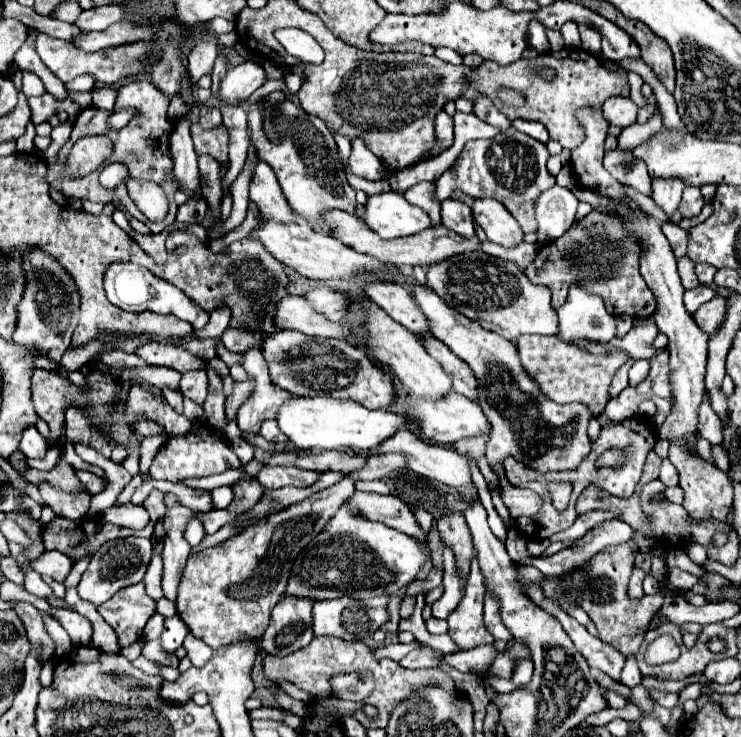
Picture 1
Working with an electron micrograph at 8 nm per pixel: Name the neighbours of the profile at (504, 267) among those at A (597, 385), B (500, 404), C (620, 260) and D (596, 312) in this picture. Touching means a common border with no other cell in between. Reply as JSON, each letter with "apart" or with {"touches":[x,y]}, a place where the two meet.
{"A":{"touches":[534,334]},"B":{"touches":[466,316]},"C":{"touches":[544,287]},"D":{"touches":[558,322]}}

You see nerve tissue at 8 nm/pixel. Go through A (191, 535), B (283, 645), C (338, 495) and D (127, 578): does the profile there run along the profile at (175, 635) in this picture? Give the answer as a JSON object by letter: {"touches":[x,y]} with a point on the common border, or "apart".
{"A":"apart","B":"apart","C":{"touches":[183,621]},"D":"apart"}

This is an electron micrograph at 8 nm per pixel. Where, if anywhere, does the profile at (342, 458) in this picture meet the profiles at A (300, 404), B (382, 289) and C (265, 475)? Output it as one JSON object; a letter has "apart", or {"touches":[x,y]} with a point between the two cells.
{"A":{"touches":[336,449]},"B":"apart","C":{"touches":[306,469]}}

